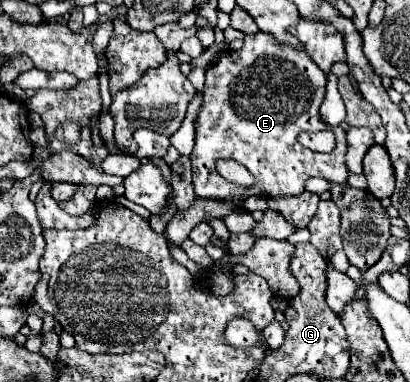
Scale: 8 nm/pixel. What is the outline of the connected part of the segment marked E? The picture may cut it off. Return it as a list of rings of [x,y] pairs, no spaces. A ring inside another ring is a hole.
[[[258,31],[256,35],[244,37],[244,47],[238,51],[224,51],[220,59],[206,69],[206,83],[202,91],[202,105],[196,115],[196,145],[190,153],[192,161],[192,183],[198,197],[214,197],[214,199],[238,199],[238,197],[280,197],[280,195],[300,195],[304,191],[304,183],[310,177],[322,177],[326,181],[346,183],[348,167],[344,163],[346,151],[346,131],[342,127],[330,127],[320,119],[320,105],[324,101],[326,91],[326,73],[308,59],[308,55],[296,47],[288,47],[278,43],[274,35],[266,35]],[[330,129],[336,135],[336,147],[332,153],[316,153],[302,147],[296,137],[302,131],[320,131]],[[218,157],[232,157],[242,163],[252,175],[254,185],[250,189],[230,183],[218,175],[214,169]]]

